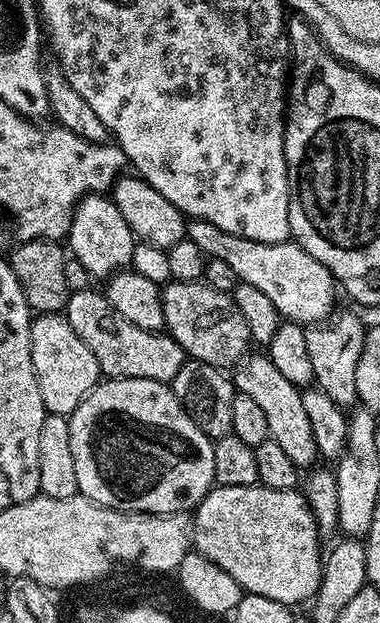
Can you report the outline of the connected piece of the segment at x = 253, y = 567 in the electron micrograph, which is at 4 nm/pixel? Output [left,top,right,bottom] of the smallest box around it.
[192,485,324,605]

